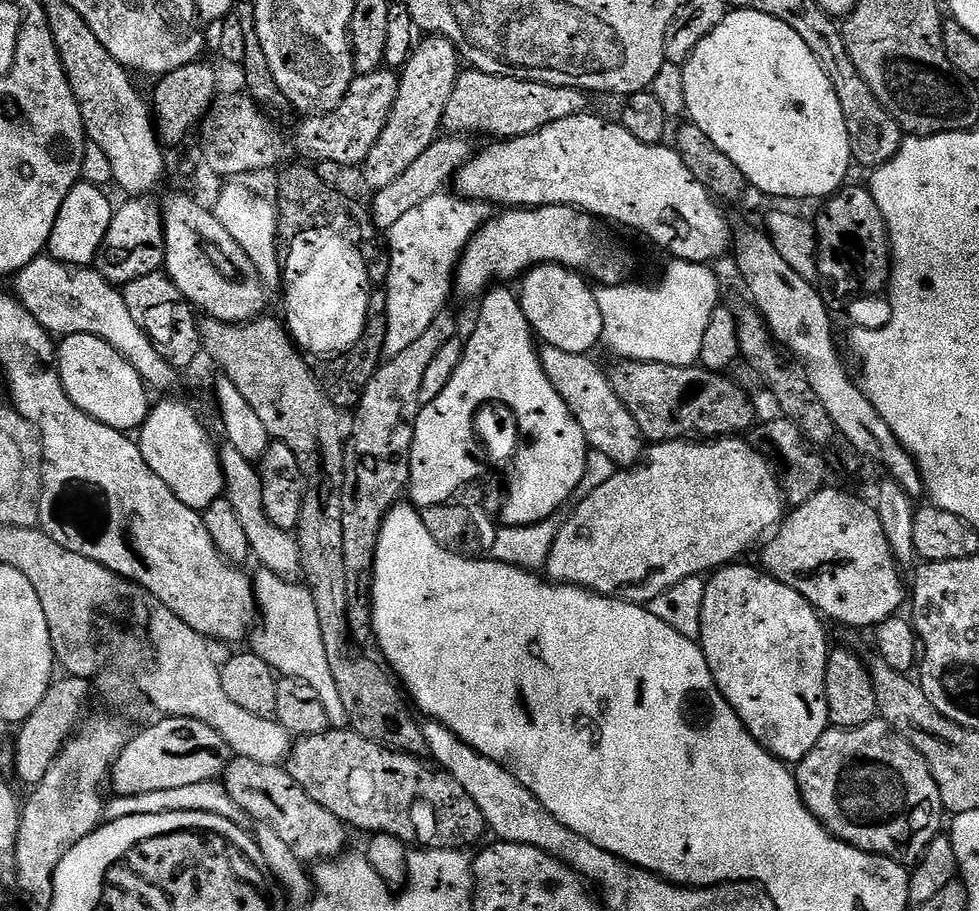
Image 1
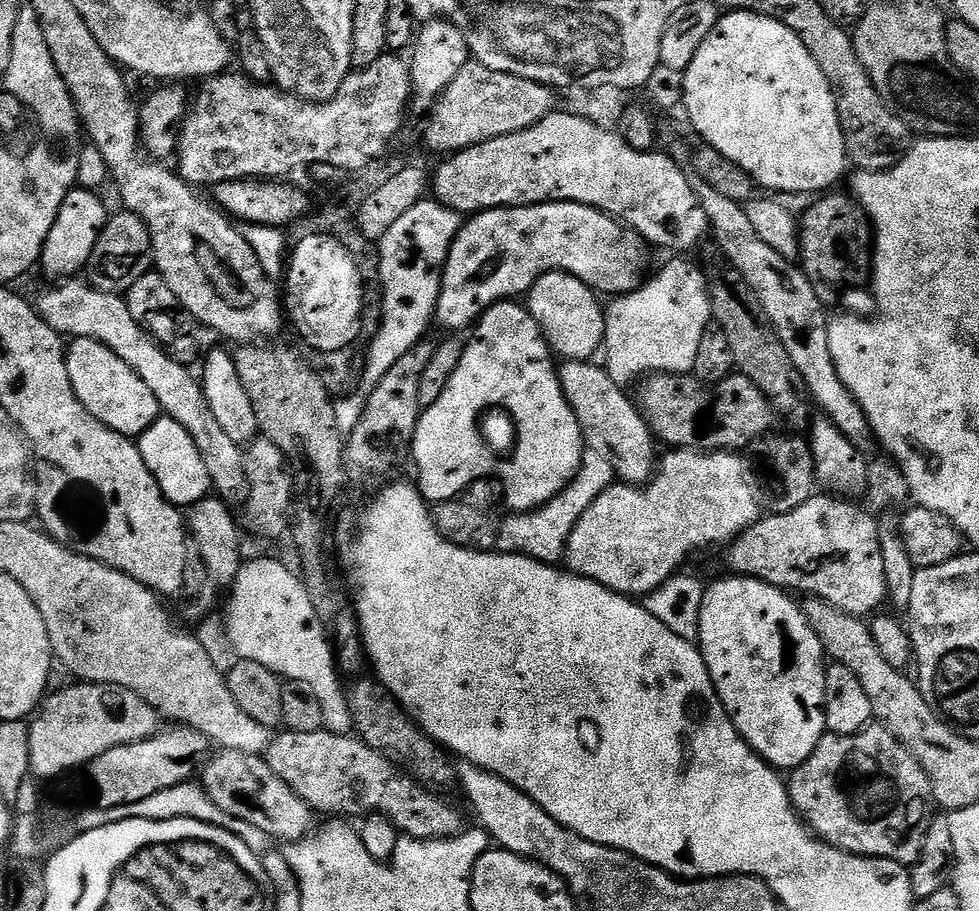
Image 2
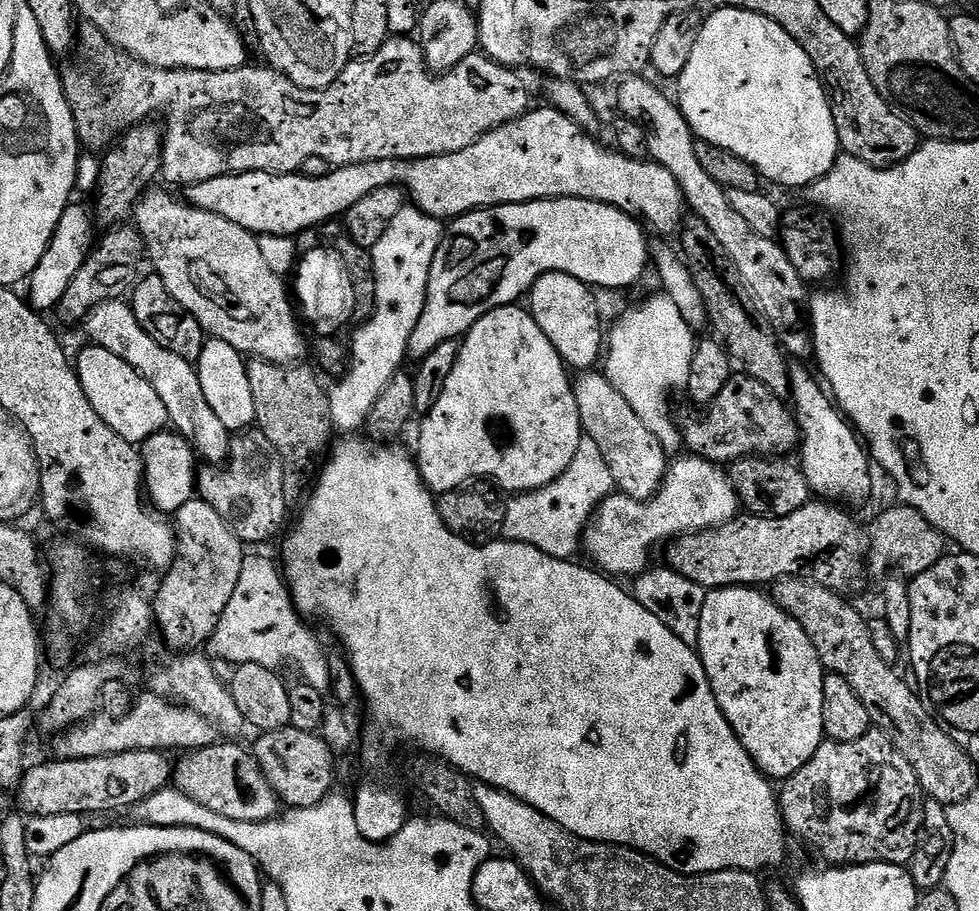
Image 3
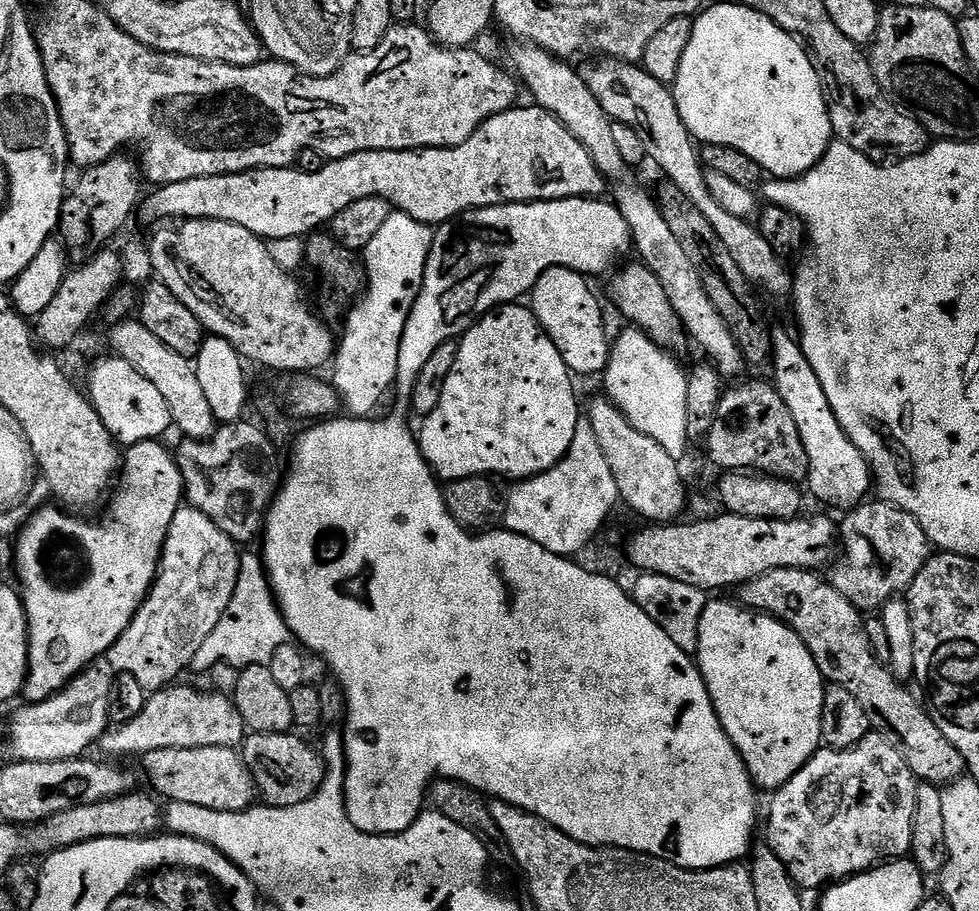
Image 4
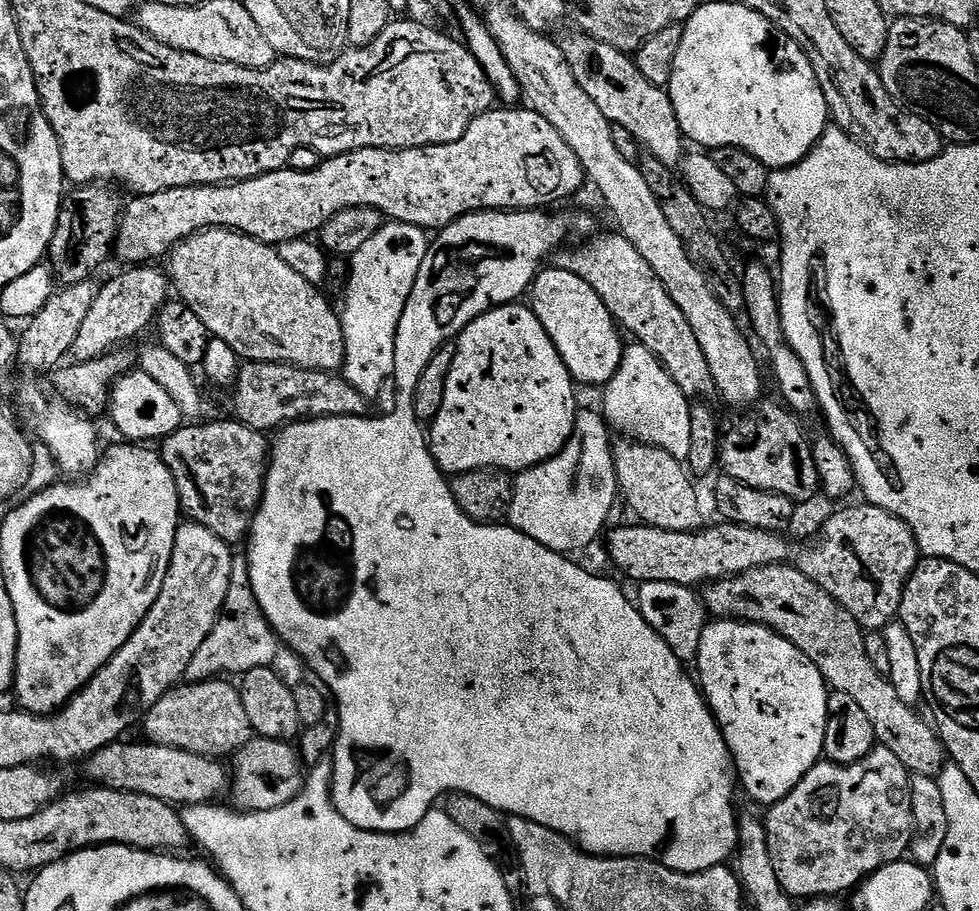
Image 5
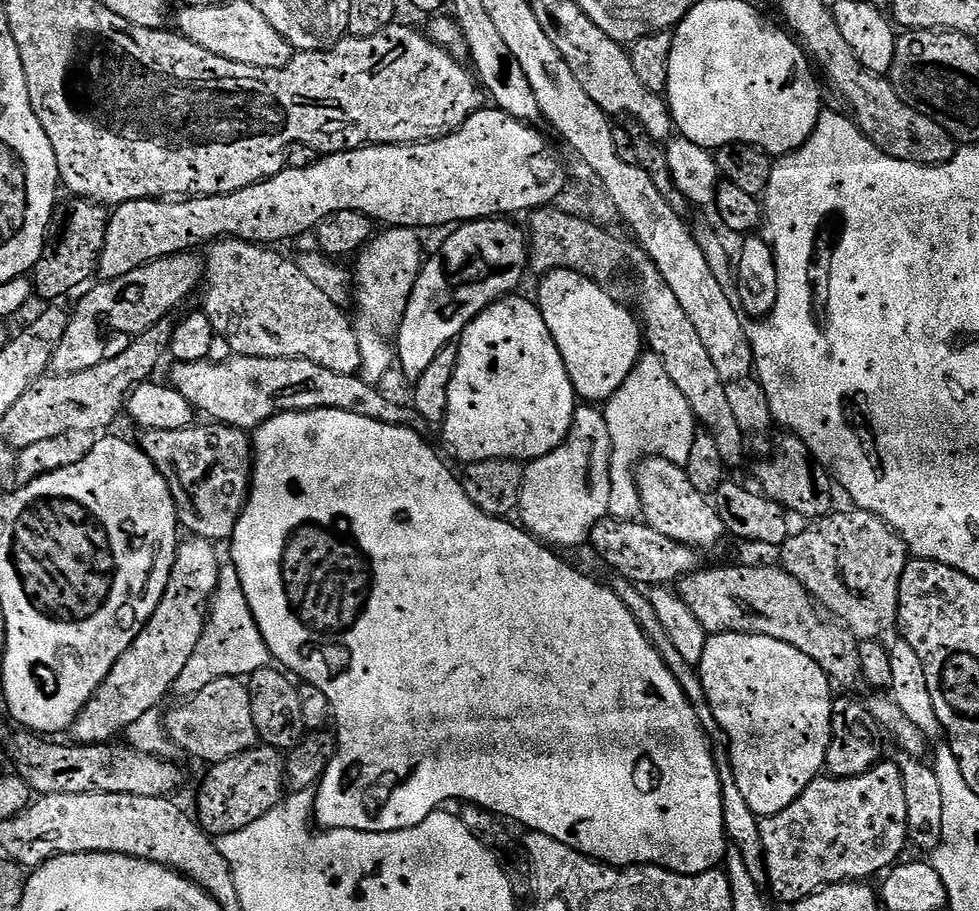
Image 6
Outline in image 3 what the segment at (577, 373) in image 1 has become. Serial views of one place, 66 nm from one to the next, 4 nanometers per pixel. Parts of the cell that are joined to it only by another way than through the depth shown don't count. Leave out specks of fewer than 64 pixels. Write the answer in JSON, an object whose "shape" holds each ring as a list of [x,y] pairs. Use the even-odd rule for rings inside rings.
{"shape":[[[588,370],[577,376],[580,377],[575,377],[574,387],[583,435],[594,438],[598,450],[602,450],[602,458],[606,458],[606,466],[610,466],[616,488],[623,495],[635,500],[649,500],[659,490],[668,472],[669,453],[665,452],[658,438],[646,430],[642,418],[630,410],[630,402],[614,390],[603,371]]]}

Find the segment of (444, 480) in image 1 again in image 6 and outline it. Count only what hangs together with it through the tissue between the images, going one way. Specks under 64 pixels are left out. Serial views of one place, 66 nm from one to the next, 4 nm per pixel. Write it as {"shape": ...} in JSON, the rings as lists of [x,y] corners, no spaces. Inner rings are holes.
{"shape":[[[509,294],[501,297],[499,300],[493,301],[488,308],[482,311],[465,326],[464,331],[458,337],[460,349],[458,350],[458,362],[454,370],[454,378],[450,382],[450,402],[446,406],[446,414],[444,415],[444,423],[442,431],[444,431],[444,440],[448,443],[448,448],[461,460],[461,465],[467,466],[474,462],[482,462],[483,460],[508,459],[527,462],[529,460],[537,460],[542,458],[560,445],[565,438],[568,437],[568,431],[572,425],[572,419],[578,407],[578,397],[574,386],[570,382],[570,374],[564,365],[562,354],[558,350],[558,346],[554,342],[551,330],[546,326],[546,318],[540,313],[539,303],[527,300],[519,294]]]}

